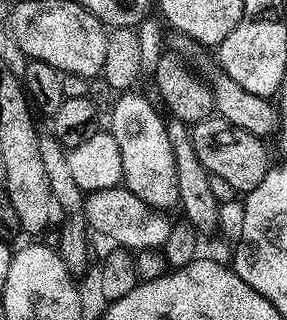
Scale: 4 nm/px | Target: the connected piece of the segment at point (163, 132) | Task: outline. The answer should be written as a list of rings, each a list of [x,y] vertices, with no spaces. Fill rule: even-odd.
[[[120,92],[115,95],[111,104],[110,132],[114,140],[118,140],[118,149],[122,151],[122,172],[124,173],[123,185],[130,193],[138,196],[138,199],[160,211],[171,211],[171,206],[175,207],[179,203],[178,196],[178,174],[174,164],[174,150],[170,148],[170,138],[168,136],[168,126],[165,117],[152,107],[152,102],[148,98],[143,98],[137,92]]]

